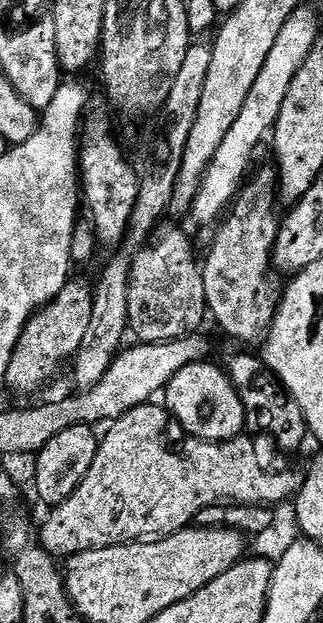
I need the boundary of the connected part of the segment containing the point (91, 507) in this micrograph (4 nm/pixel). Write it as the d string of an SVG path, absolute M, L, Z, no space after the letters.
M154 401L144 402L105 428L106 436L101 436L96 457L78 488L58 508L49 512L50 516L43 521L42 527L40 523L40 542L48 554L69 557L121 543L150 541L163 535L175 535L182 528L191 526L197 514L206 507L277 505L297 496L303 476L294 471L266 471L253 441L246 439L250 437L221 441L186 437L182 447L170 447L170 439L166 436L168 412L165 406L158 404L157 407L156 404Z

